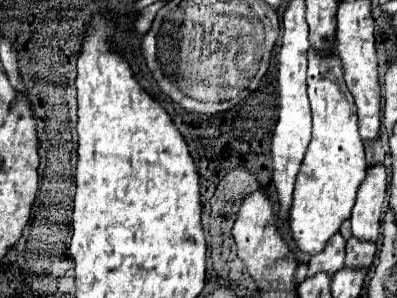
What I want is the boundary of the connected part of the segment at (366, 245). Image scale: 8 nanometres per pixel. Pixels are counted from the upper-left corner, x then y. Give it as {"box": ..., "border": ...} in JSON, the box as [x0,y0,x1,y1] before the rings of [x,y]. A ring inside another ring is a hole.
{"box":[345,238,375,270],"border":[[[351,238],[347,242],[347,256],[345,256],[345,266],[351,270],[359,268],[371,268],[375,260],[375,244],[373,242],[359,242]]]}

